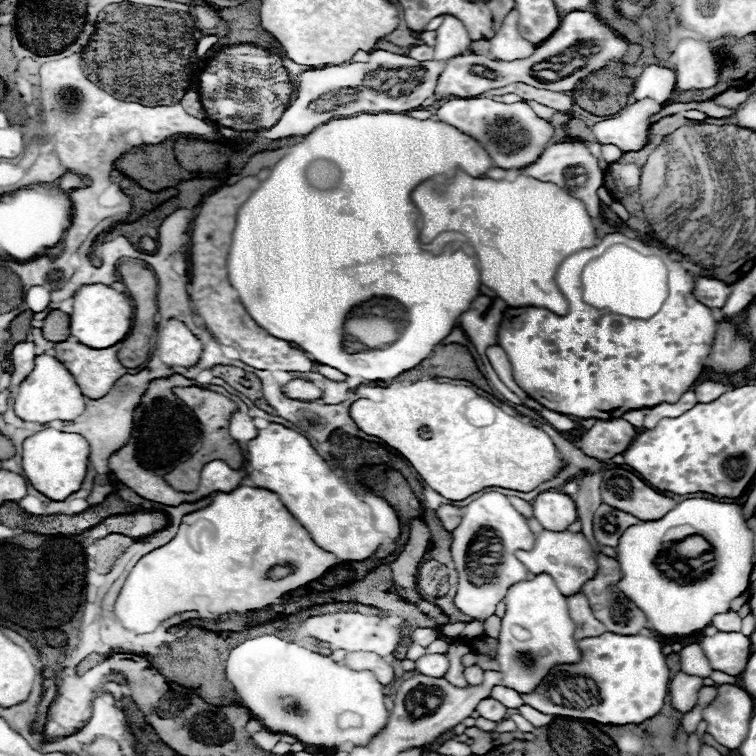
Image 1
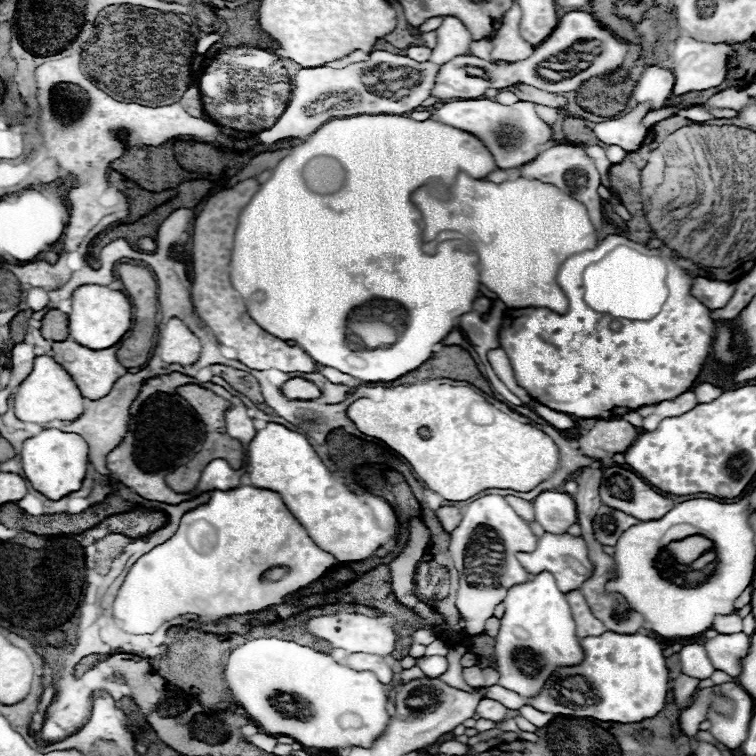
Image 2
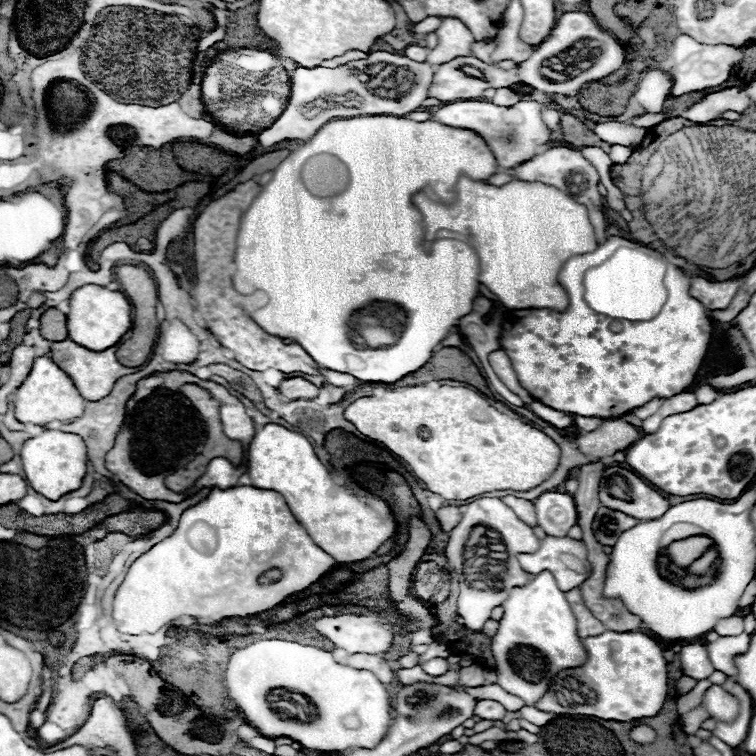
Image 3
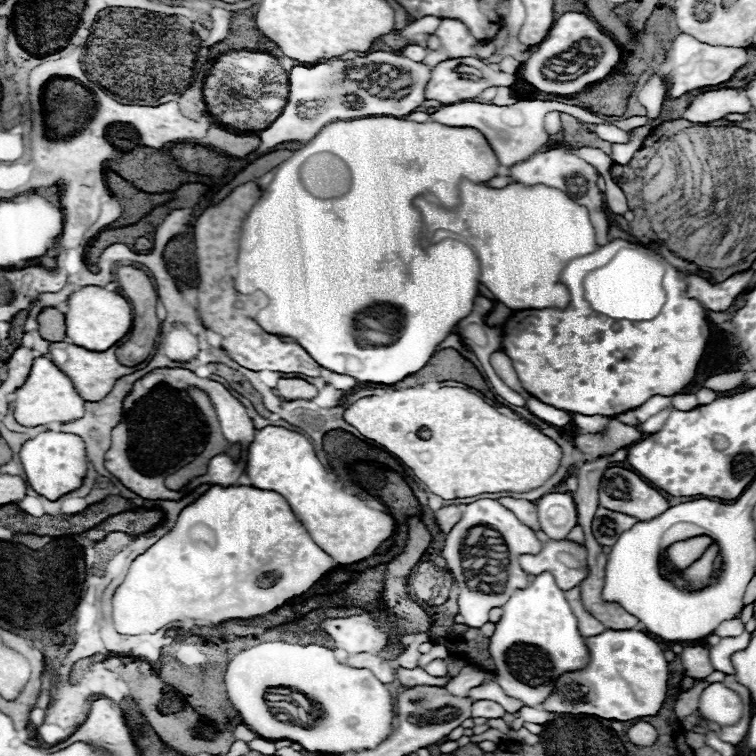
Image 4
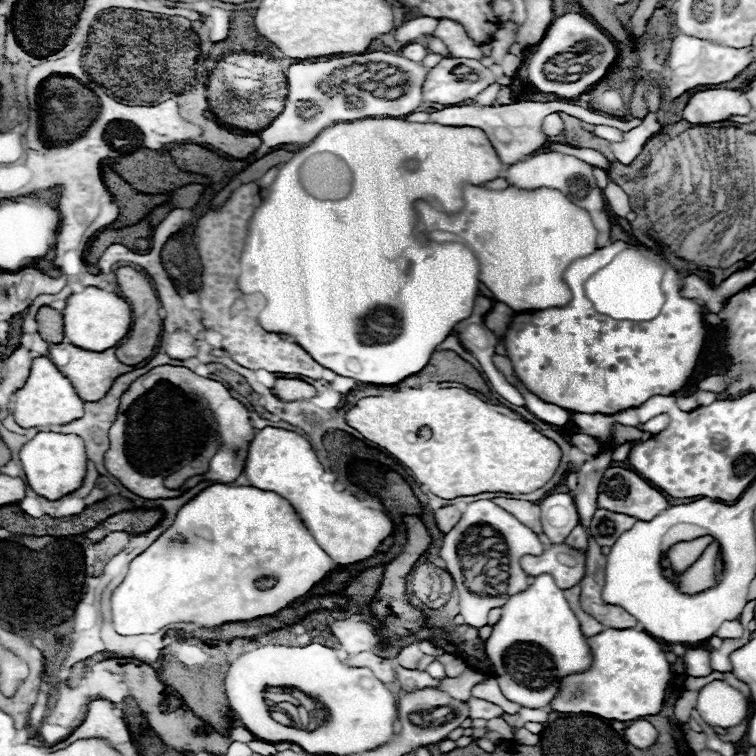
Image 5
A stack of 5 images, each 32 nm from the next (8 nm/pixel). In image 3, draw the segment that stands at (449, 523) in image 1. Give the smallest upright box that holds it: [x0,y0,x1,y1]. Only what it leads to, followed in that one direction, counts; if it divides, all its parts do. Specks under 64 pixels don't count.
[434,506,462,532]

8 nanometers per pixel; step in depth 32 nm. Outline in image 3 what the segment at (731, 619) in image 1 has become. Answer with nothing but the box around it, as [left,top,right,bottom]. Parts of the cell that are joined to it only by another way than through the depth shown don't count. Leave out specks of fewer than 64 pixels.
[714,616,744,636]

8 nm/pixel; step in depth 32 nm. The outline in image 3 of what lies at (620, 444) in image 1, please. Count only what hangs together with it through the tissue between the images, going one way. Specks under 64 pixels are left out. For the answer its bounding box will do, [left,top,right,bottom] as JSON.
[576,420,640,460]

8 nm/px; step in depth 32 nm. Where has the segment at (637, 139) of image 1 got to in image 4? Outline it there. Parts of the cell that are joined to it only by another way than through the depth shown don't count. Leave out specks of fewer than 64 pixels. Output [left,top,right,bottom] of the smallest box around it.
[594,124,628,142]

